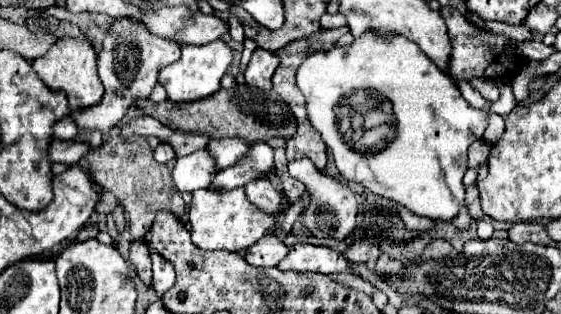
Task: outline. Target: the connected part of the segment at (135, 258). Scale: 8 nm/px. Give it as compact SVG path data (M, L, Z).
M133 242L131 244L129 262L133 264L139 280L145 286L151 286L151 258L149 258L149 250L147 250L145 242Z

